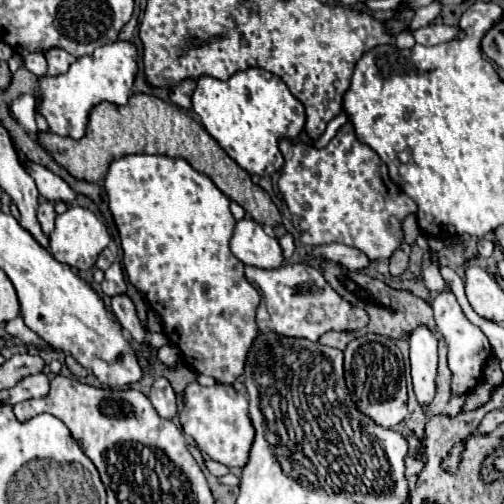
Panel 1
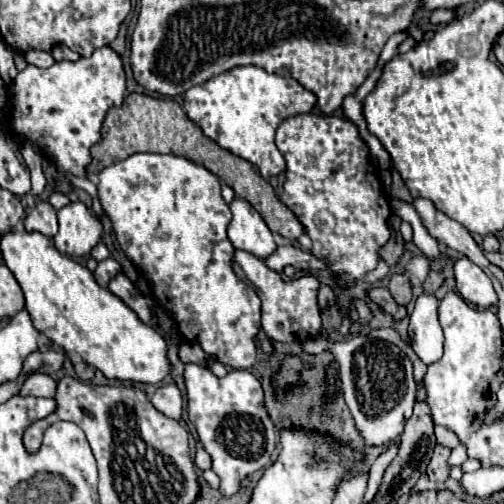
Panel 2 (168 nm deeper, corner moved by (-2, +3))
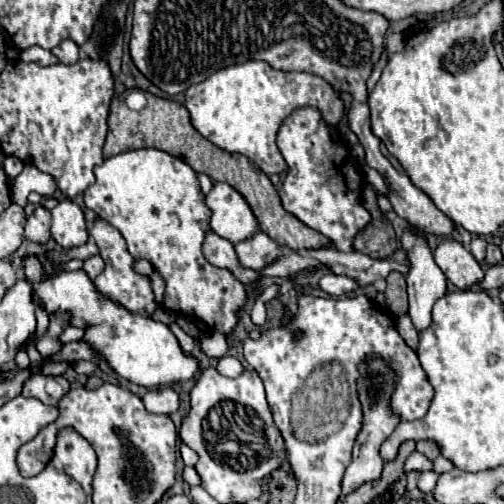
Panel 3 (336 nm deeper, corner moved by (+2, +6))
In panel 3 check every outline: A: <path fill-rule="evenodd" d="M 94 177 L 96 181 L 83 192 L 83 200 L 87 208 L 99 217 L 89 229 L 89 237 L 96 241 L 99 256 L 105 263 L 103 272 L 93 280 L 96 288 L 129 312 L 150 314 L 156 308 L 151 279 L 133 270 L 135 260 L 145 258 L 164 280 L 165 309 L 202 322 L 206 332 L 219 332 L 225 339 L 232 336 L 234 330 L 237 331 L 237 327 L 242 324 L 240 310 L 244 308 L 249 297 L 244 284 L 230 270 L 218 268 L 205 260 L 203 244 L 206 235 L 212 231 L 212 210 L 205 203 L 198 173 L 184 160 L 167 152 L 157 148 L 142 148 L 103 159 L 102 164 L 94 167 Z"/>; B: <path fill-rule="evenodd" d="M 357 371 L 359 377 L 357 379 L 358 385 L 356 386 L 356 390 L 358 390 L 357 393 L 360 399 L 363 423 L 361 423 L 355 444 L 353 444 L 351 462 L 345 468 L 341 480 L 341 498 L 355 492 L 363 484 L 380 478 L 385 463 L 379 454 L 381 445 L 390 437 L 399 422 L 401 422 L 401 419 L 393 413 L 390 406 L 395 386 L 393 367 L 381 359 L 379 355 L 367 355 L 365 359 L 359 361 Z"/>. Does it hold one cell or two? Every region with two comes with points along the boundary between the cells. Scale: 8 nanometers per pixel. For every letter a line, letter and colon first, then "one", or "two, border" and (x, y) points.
A: two, border (99, 218), (105, 219), (123, 237), (127, 251), (135, 259)
B: one

